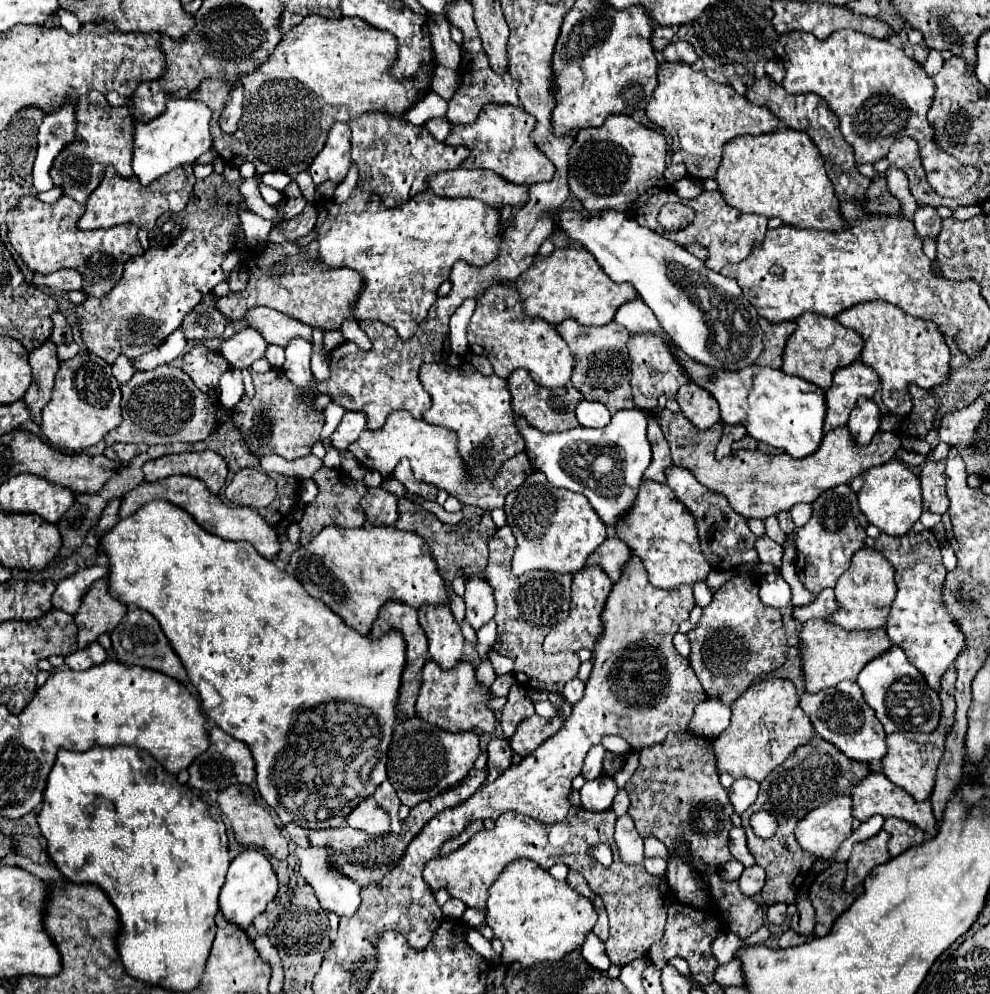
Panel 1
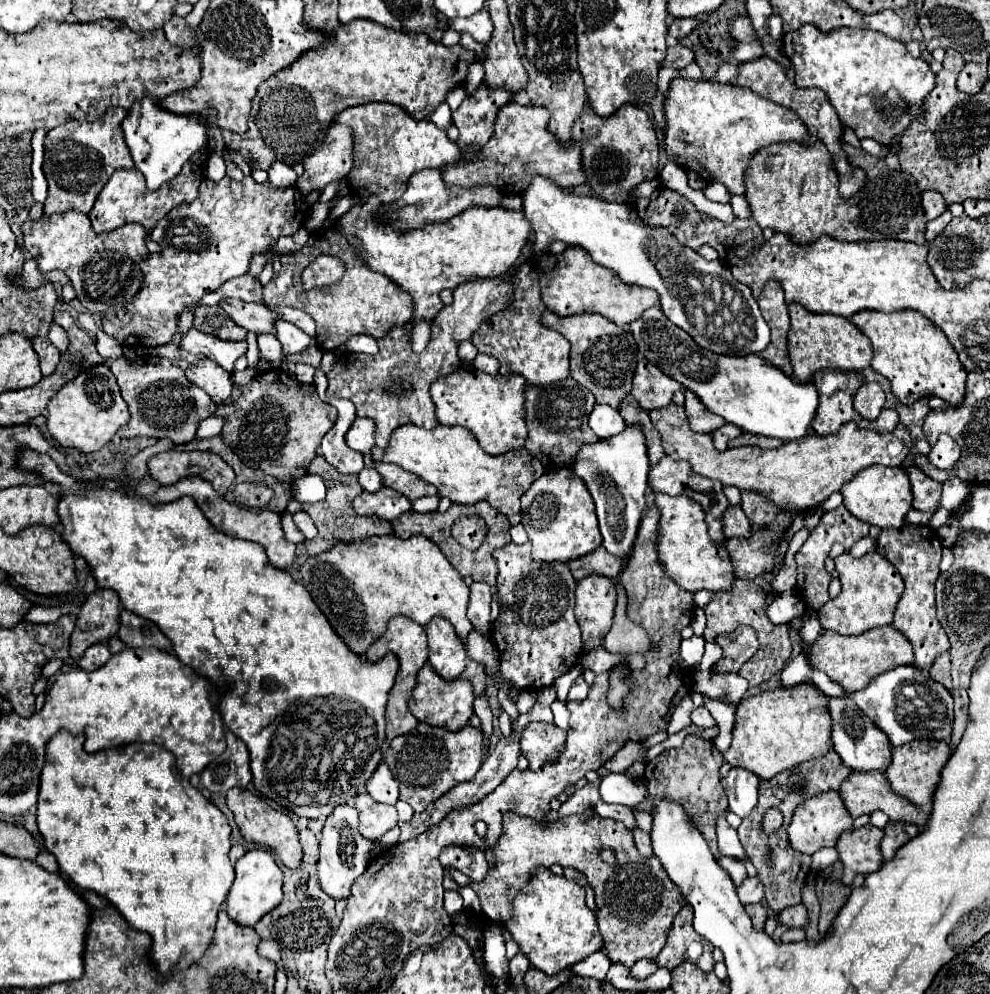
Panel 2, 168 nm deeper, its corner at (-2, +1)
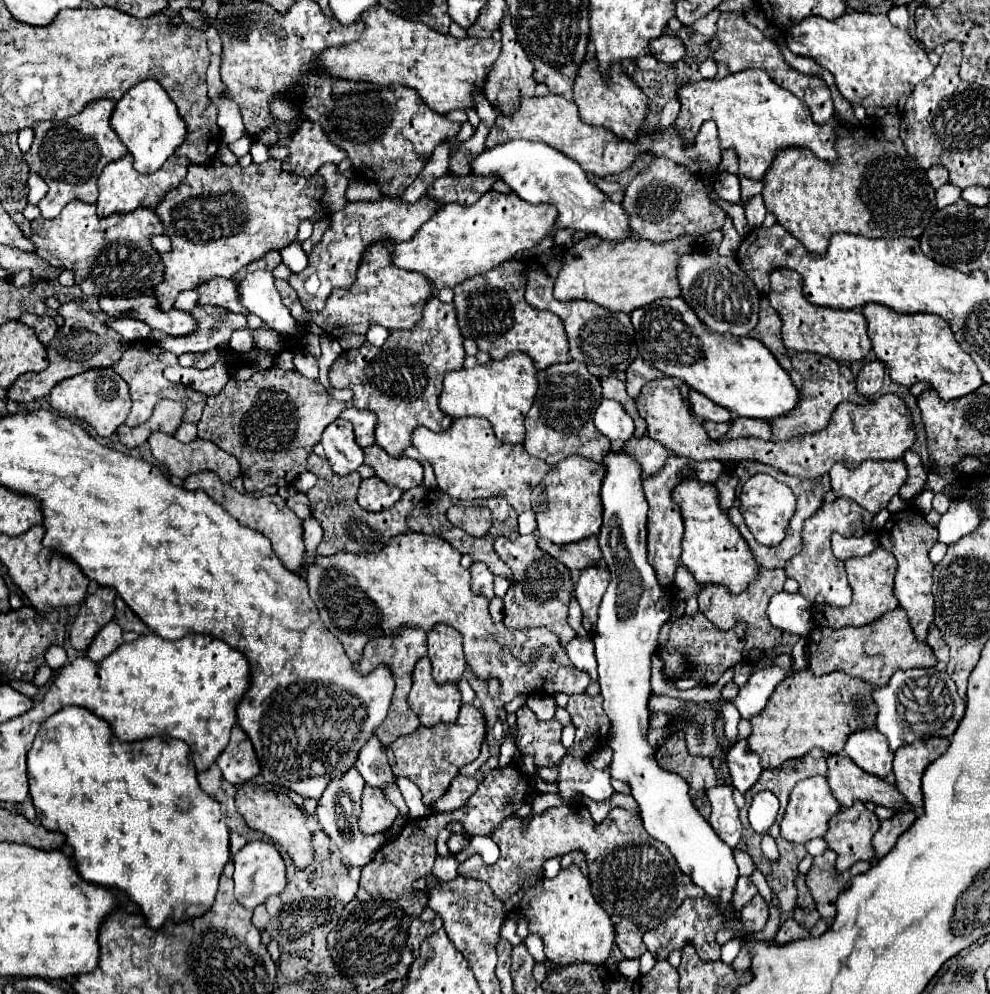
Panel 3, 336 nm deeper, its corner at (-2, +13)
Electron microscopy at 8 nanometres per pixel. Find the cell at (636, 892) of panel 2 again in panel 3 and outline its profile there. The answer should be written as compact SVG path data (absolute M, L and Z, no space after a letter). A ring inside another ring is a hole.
M564 803L560 807L552 807L552 809L544 811L542 815L530 817L530 821L524 821L522 817L516 817L516 815L508 817L492 831L490 836L500 849L498 861L490 867L490 865L484 865L482 859L470 857L458 865L458 873L462 877L472 877L472 879L480 879L480 881L488 883L494 897L504 901L504 909L508 909L508 913L516 907L516 901L520 899L524 887L532 887L542 879L542 865L546 859L556 857L556 855L562 857L574 849L582 851L586 855L588 869L592 873L592 881L596 881L596 887L592 887L592 893L594 893L596 901L602 905L602 909L610 913L610 919L616 929L616 945L622 951L622 955L628 959L640 957L646 953L646 945L642 941L644 933L654 929L656 925L664 923L682 905L682 901L686 897L702 897L704 895L704 891L700 887L696 887L692 883L692 879L678 869L670 851L660 841L652 839L644 831L642 819L626 809L612 809L612 813L608 813L608 817L600 825L596 825L592 821L588 809L584 809L584 805Z

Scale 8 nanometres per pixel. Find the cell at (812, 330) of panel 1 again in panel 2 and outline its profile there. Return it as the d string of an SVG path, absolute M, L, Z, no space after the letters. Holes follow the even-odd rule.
M790 303L790 333L788 333L788 351L794 377L802 383L812 379L812 373L818 369L842 369L842 371L862 371L872 361L870 339L846 317L828 315L828 313L810 313L800 303Z

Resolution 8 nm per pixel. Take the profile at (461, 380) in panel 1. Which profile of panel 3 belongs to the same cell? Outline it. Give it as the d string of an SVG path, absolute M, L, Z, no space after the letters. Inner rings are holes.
M512 353L504 361L490 361L472 369L458 369L444 375L440 409L450 417L476 415L490 421L496 437L506 443L524 441L524 413L532 407L538 389L536 369L528 355Z

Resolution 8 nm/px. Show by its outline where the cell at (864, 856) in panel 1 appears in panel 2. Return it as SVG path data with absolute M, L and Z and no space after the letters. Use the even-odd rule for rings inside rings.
M864 825L860 829L844 831L836 843L836 851L840 855L840 861L844 863L844 885L852 885L854 877L858 873L874 873L882 867L882 855L880 855L880 841L882 831L874 825Z

